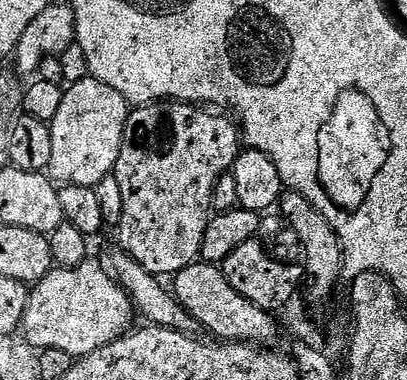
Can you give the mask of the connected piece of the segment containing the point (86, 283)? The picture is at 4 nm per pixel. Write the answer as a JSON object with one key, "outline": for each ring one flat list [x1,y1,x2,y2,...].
{"outline":[[88,260,73,270,52,268,40,282,34,283,21,327,26,345,39,352,69,352,78,360,124,337,132,329,131,321,136,321,137,313,131,297,104,270,94,260]]}

